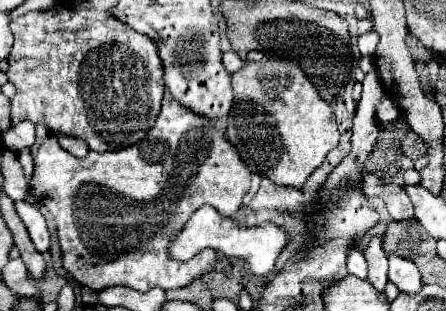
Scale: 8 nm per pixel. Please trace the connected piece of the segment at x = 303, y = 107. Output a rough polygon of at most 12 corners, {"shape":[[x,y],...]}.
{"shape":[[249,52],[227,138],[245,166],[301,188],[339,142],[295,62]]}

